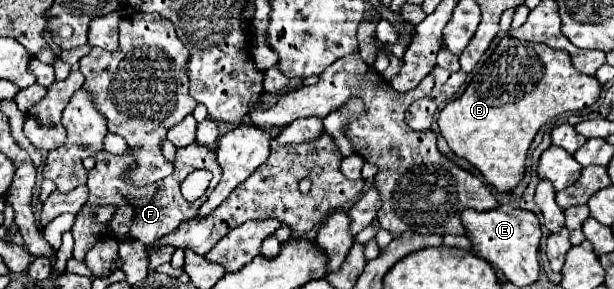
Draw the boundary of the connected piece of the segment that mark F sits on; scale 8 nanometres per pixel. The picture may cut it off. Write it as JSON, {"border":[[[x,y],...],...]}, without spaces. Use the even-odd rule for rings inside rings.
{"border":[[[192,143],[184,149],[176,149],[176,159],[174,159],[174,173],[158,183],[146,185],[146,187],[134,187],[130,185],[124,174],[135,168],[134,152],[132,149],[126,149],[122,156],[110,155],[108,151],[100,151],[96,157],[96,167],[88,171],[88,189],[90,197],[86,205],[78,211],[74,225],[72,225],[72,235],[74,235],[74,259],[84,261],[84,255],[100,241],[106,237],[126,241],[126,239],[138,239],[140,243],[152,245],[158,237],[174,231],[182,221],[190,219],[190,205],[202,205],[206,199],[198,199],[194,203],[188,203],[182,193],[180,193],[180,183],[188,177],[188,173],[204,167],[214,173],[214,179],[210,183],[210,191],[218,185],[220,181],[220,167],[216,163],[216,153],[210,147],[202,147],[198,143]],[[102,205],[112,205],[116,211],[110,221],[98,223],[96,221],[96,209]]]}

